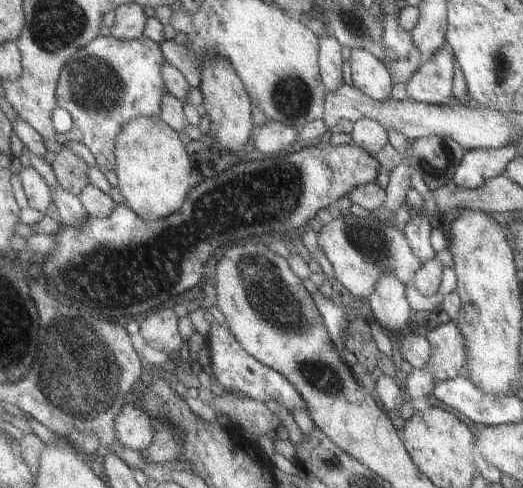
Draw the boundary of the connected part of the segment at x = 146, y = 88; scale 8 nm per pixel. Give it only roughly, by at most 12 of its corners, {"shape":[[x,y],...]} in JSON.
{"shape":[[112,36],[66,65],[66,143],[116,173],[116,139],[170,93],[160,43]]}

